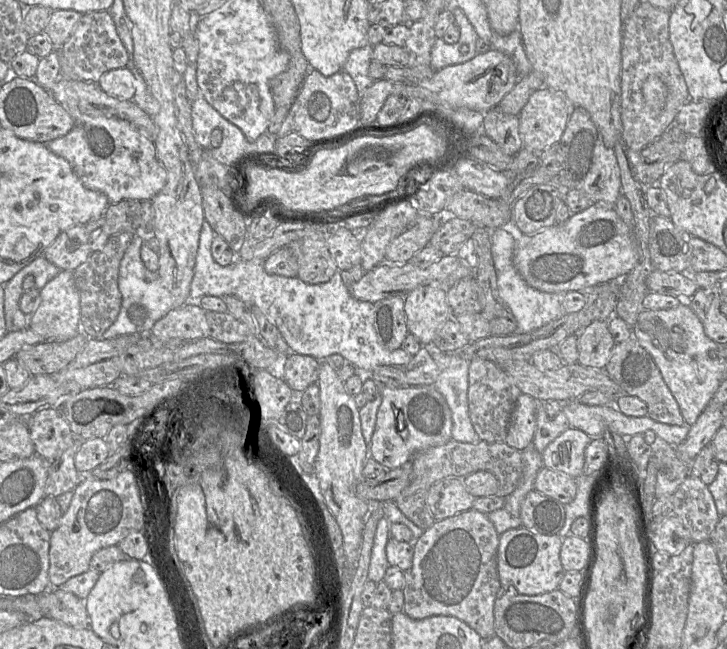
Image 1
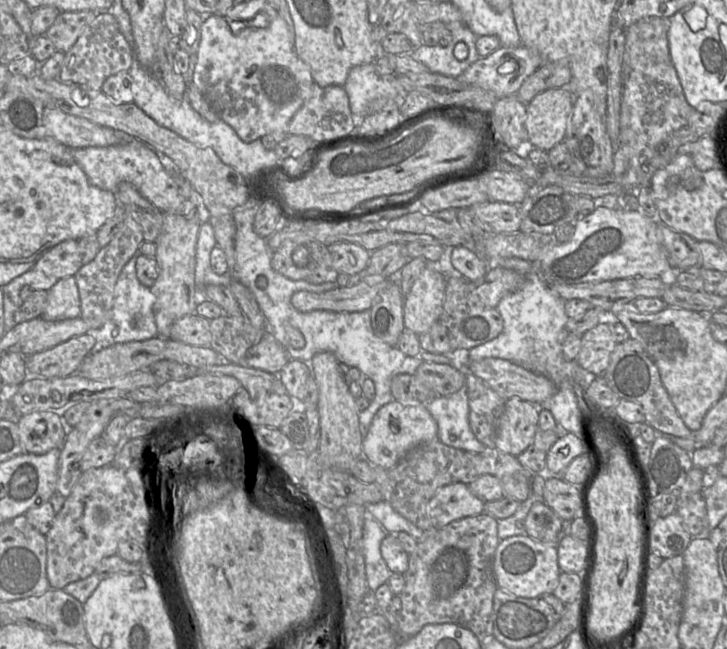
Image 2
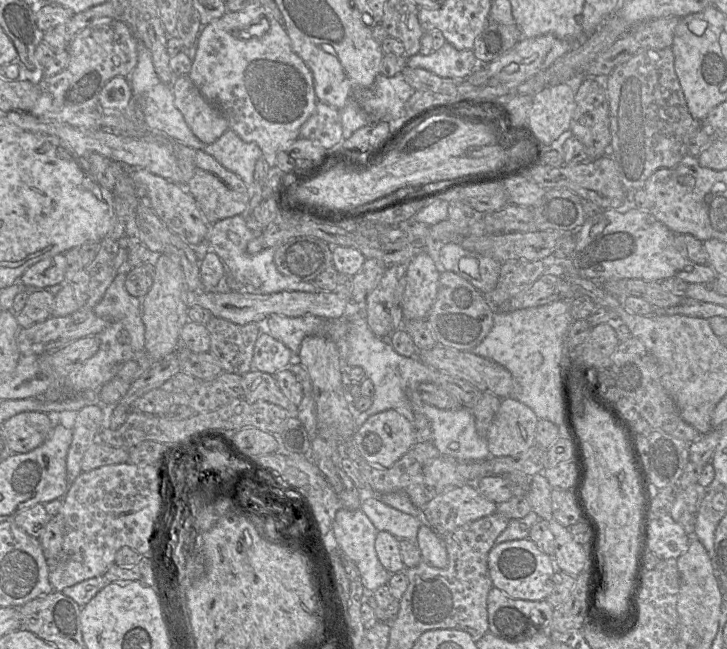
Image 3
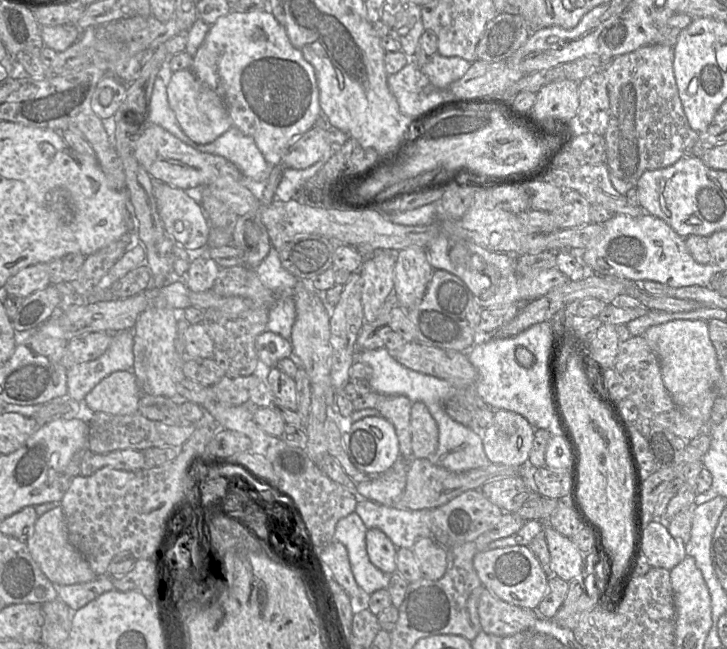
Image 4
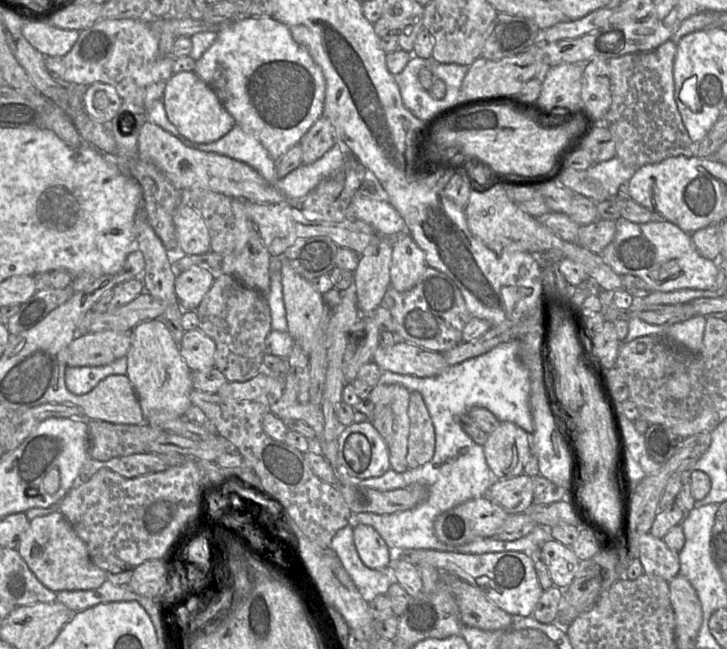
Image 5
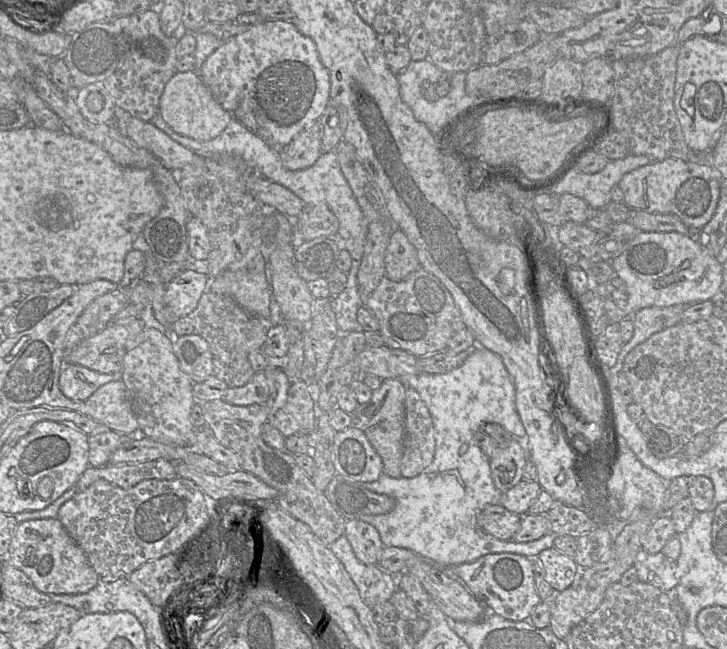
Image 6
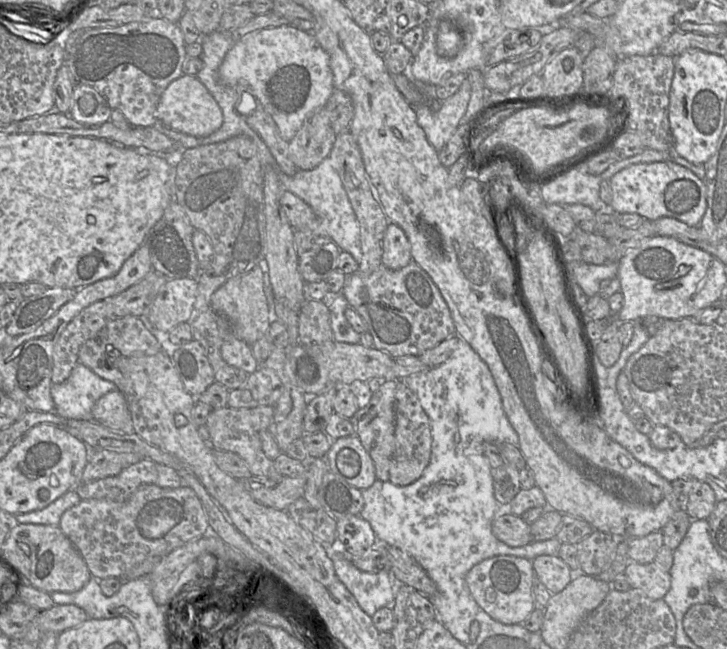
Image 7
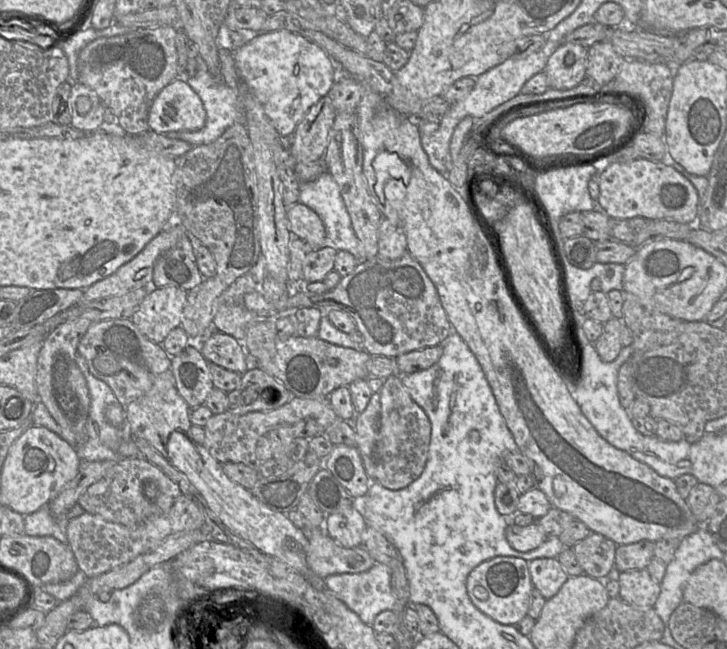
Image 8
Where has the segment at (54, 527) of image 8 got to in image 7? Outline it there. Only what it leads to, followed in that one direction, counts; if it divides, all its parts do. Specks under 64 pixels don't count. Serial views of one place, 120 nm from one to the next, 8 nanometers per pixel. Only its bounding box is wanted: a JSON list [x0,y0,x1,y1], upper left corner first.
[15,490,81,526]

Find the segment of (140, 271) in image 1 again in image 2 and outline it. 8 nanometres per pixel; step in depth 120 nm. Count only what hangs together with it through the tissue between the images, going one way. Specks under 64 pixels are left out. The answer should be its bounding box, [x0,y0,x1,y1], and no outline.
[89,255,157,354]

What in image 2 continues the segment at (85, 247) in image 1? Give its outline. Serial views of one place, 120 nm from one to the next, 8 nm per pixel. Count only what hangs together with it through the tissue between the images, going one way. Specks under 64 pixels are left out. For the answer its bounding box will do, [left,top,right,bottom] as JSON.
[33,239,83,280]

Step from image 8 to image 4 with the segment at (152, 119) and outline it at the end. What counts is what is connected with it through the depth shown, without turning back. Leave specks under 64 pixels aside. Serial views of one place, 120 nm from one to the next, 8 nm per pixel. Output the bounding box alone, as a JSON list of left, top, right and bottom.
[167,70,233,144]

